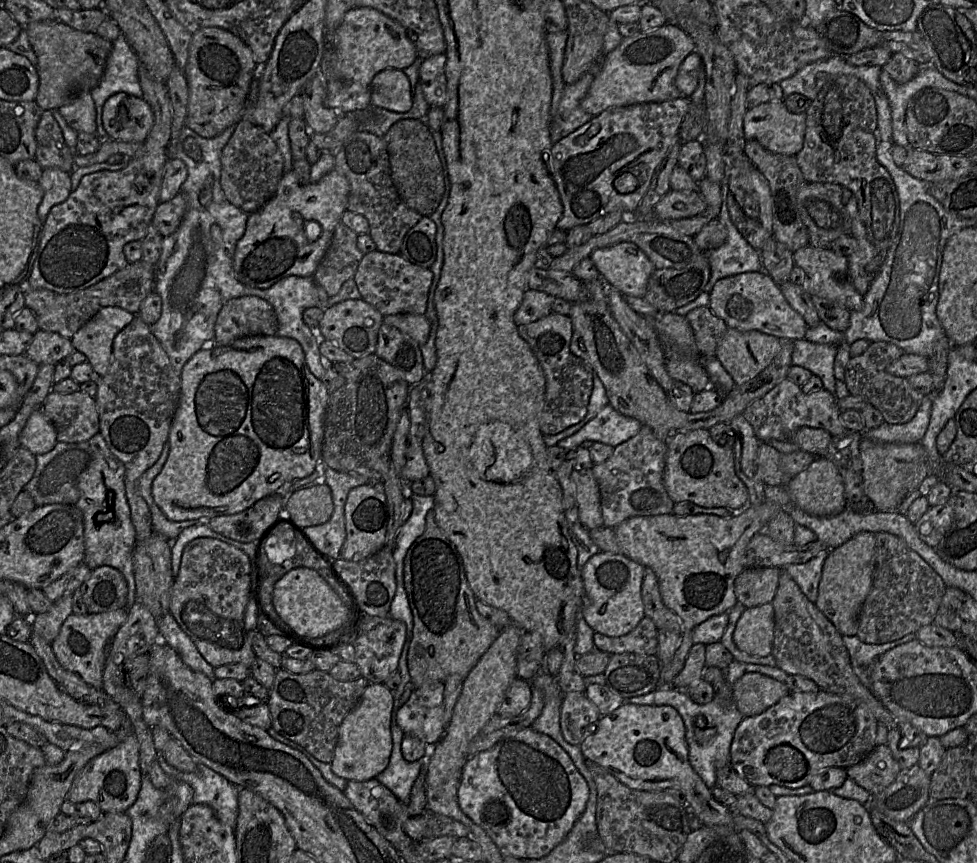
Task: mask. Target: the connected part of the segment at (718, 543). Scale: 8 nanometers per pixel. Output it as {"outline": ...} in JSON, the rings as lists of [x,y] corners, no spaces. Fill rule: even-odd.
{"outline":[[[766,500],[758,506],[750,506],[747,510],[734,511],[736,513],[732,518],[708,514],[678,516],[670,513],[635,516],[613,528],[621,554],[654,571],[664,604],[678,616],[682,624],[682,643],[672,660],[662,665],[658,688],[672,686],[673,679],[683,669],[689,651],[694,645],[692,640],[694,628],[714,615],[729,612],[737,603],[735,580],[746,568],[746,547],[755,535],[765,532],[769,522],[781,510],[783,508],[780,505]]]}

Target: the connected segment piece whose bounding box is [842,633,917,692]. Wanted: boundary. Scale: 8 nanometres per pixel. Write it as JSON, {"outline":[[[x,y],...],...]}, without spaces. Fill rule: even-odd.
{"outline":[[[910,633],[901,639],[892,642],[884,644],[867,644],[861,641],[858,635],[842,635],[843,643],[850,655],[854,673],[862,684],[872,692],[873,684],[871,673],[879,657],[892,648],[915,639],[917,639],[916,633]]]}

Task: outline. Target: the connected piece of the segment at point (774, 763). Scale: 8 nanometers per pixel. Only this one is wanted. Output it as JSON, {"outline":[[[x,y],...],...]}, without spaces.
{"outline":[[[788,744],[779,745],[769,751],[766,767],[777,779],[789,782],[803,778],[808,771],[804,755]]]}

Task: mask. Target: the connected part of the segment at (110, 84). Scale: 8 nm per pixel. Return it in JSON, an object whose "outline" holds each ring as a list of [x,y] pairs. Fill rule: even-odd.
{"outline":[[[121,33],[112,42],[112,48],[99,84],[91,90],[96,108],[96,135],[101,141],[110,139],[102,122],[102,111],[106,100],[118,92],[125,92],[143,98],[143,91],[138,77],[138,67],[139,61]]]}

